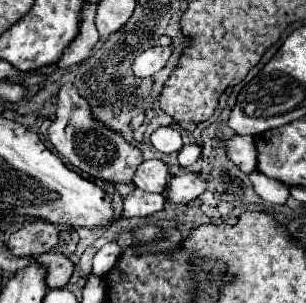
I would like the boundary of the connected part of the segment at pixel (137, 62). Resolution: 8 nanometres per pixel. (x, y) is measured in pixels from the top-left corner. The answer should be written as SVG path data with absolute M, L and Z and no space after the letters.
M150 47L134 59L132 71L136 77L142 77L142 79L152 77L154 73L158 73L166 65L168 57L170 57L168 47Z

